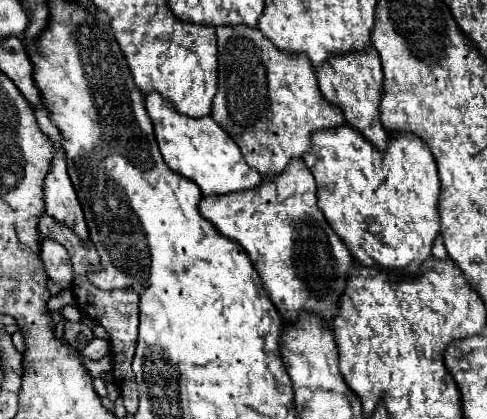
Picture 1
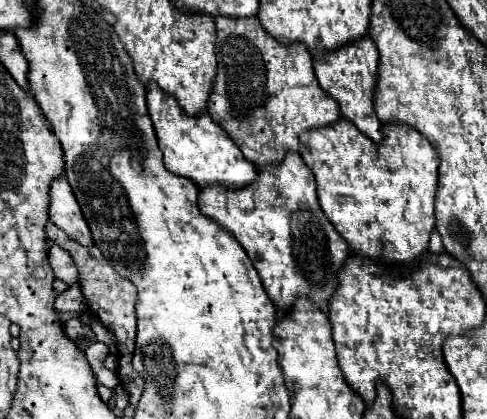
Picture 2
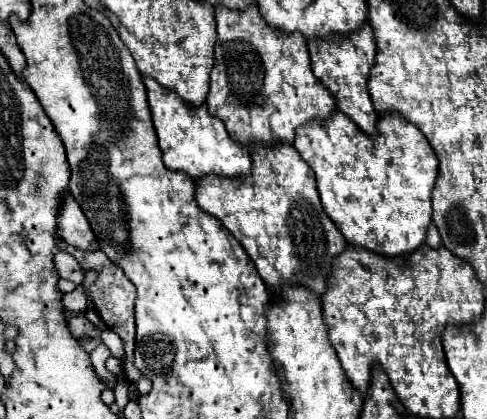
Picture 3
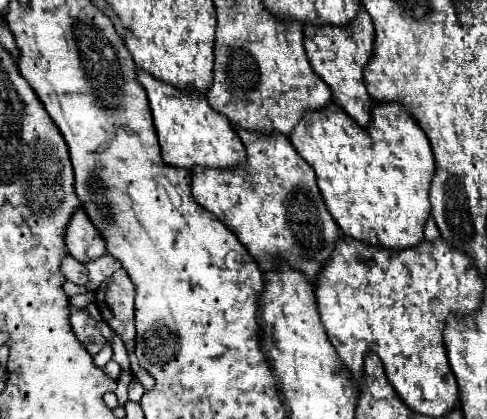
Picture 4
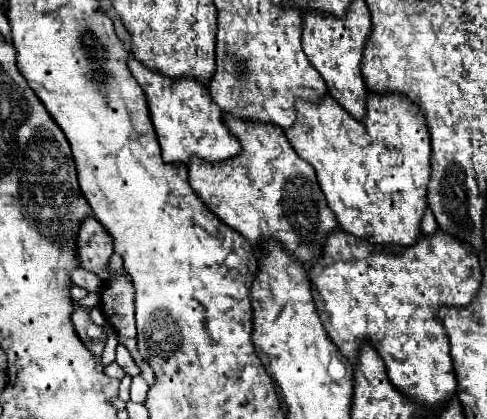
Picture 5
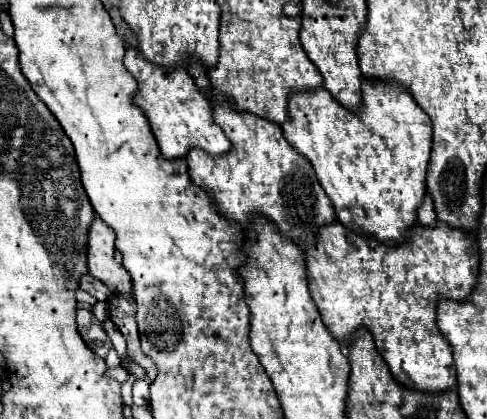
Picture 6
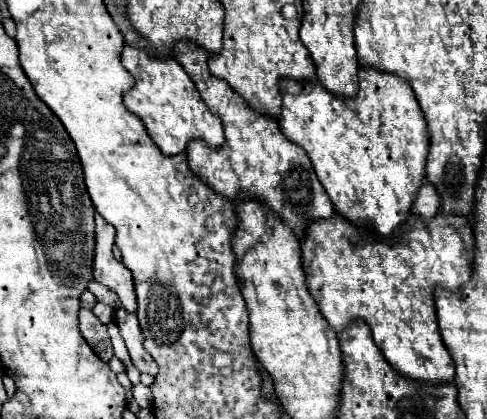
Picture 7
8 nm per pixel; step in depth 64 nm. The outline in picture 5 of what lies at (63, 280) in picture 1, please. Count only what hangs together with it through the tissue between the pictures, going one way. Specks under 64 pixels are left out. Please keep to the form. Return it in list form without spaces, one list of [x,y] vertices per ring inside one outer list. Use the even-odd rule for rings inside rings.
[[[76,268],[72,272],[72,282],[78,284],[80,288],[86,288],[88,292],[96,292],[96,294],[100,294],[102,288],[104,288],[102,280],[96,274],[92,274],[92,272],[84,270],[84,268]]]

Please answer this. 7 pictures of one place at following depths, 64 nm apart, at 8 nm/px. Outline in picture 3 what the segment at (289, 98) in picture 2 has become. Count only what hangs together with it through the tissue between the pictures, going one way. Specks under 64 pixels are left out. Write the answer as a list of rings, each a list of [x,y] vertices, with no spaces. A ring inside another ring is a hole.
[[[222,4],[216,6],[216,22],[218,22],[218,40],[214,48],[214,68],[210,74],[210,92],[206,98],[210,114],[224,120],[230,136],[240,144],[276,144],[276,142],[292,142],[296,126],[306,124],[312,118],[328,118],[336,108],[334,96],[328,88],[312,74],[310,56],[306,48],[306,38],[300,32],[286,34],[282,30],[270,28],[258,6],[250,6],[246,10],[230,10]]]

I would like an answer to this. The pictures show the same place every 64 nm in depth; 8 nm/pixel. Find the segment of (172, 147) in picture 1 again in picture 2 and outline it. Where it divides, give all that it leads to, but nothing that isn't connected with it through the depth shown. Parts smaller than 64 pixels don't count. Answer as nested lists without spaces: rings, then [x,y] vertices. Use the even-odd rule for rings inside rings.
[[[154,82],[148,84],[146,102],[148,102],[150,118],[154,122],[160,150],[164,154],[164,166],[170,172],[186,176],[186,178],[194,180],[198,186],[220,182],[226,186],[242,188],[256,178],[256,166],[252,166],[244,158],[240,148],[236,148],[236,144],[232,144],[232,138],[206,112],[202,112],[198,116],[188,116],[178,106],[176,98],[162,92]]]

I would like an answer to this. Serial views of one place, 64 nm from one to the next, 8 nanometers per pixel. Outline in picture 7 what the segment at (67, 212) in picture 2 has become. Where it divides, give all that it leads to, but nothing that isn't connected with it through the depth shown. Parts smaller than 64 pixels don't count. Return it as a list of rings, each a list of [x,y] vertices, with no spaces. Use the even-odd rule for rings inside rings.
[[[96,214],[96,256],[94,256],[94,280],[114,290],[126,312],[136,314],[136,294],[130,270],[114,260],[114,228]]]

